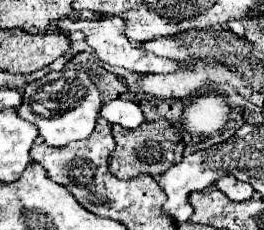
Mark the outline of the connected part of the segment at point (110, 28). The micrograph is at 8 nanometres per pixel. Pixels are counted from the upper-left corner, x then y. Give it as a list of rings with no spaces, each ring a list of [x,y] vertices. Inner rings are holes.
[[[102,17],[102,19],[96,19],[96,21],[60,19],[54,25],[56,25],[56,31],[60,31],[64,35],[70,35],[74,31],[82,31],[84,33],[84,41],[96,51],[96,55],[100,57],[100,61],[104,61],[108,65],[118,65],[118,67],[136,71],[140,75],[146,75],[146,73],[170,73],[170,71],[176,71],[176,69],[182,67],[180,63],[172,63],[170,59],[162,59],[162,57],[158,57],[154,53],[146,53],[146,51],[142,51],[138,47],[138,43],[132,43],[130,39],[126,39],[126,35],[122,35],[124,21],[120,17]]]

